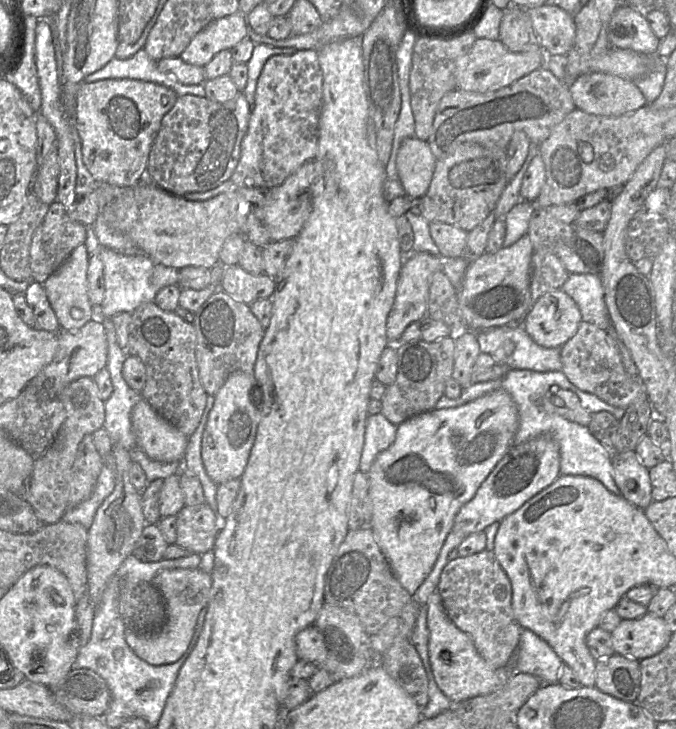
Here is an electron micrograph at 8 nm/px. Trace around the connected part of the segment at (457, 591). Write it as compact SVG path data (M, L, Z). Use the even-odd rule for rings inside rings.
M484 549L448 561L442 570L438 591L448 617L457 628L471 637L483 659L495 669L506 668L506 674L516 672L522 627L512 610L511 582L497 561L494 551Z

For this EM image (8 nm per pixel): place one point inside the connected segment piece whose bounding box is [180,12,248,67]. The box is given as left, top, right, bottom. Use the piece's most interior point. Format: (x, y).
(224, 33)

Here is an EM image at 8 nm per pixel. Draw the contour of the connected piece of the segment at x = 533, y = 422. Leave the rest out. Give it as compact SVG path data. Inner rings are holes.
M510 369L504 377L498 380L470 385L462 390L458 398L450 399L443 395L435 405L435 409L440 410L462 406L491 392L503 390L511 396L517 405L519 413L519 426L513 439L513 445L522 444L541 435L548 435L552 437L559 446L561 474L595 478L610 492L616 495L622 495L614 480L611 450L595 438L587 426L572 422L559 415L547 413L538 407L538 400L543 397L553 385L574 392L578 396L581 406L590 413L607 411L618 420L625 414L626 409L612 406L596 395L579 389L569 381L562 370L535 372L531 370Z

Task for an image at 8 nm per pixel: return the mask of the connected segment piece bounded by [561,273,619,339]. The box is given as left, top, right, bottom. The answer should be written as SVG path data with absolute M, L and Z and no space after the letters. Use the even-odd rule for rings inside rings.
M570 273L561 289L576 302L583 321L607 330L613 339L619 339L609 318L605 290L599 274Z

